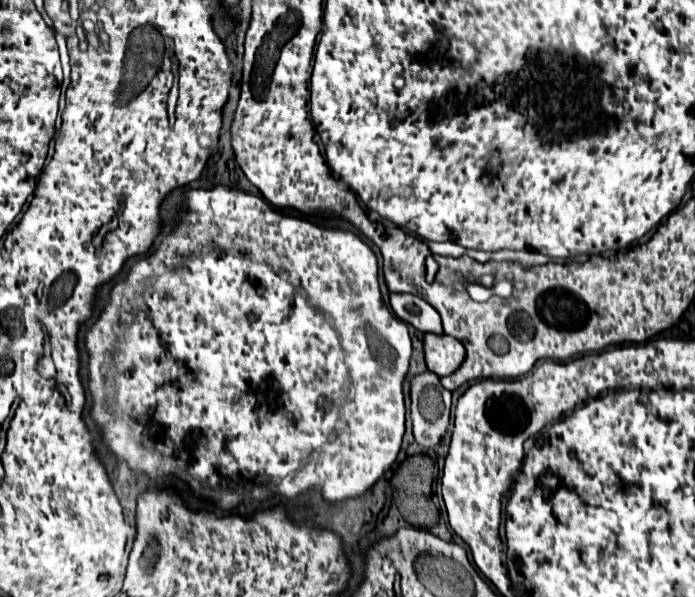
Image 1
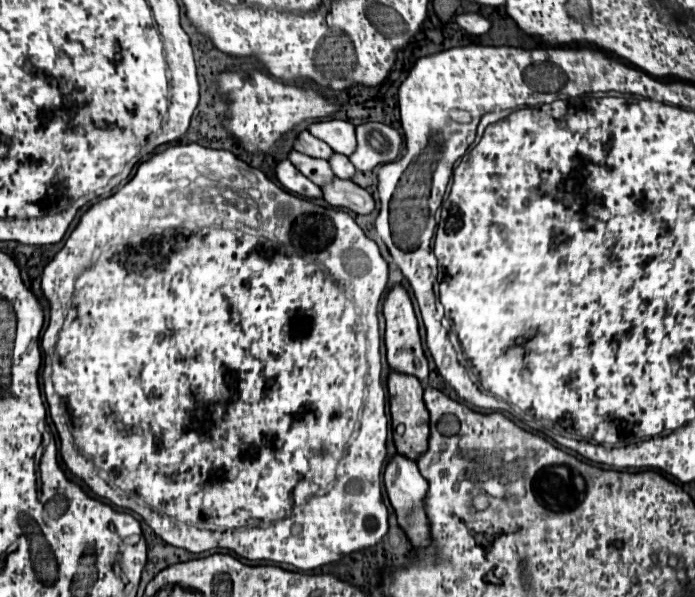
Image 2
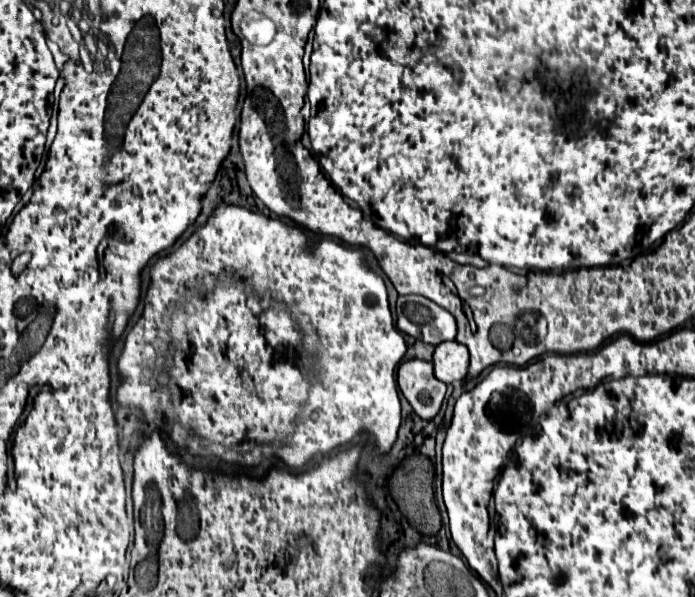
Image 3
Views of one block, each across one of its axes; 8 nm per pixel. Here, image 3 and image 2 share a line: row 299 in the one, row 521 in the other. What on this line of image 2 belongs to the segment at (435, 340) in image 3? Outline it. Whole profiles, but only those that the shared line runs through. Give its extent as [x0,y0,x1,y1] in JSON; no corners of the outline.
[384,454,428,546]

